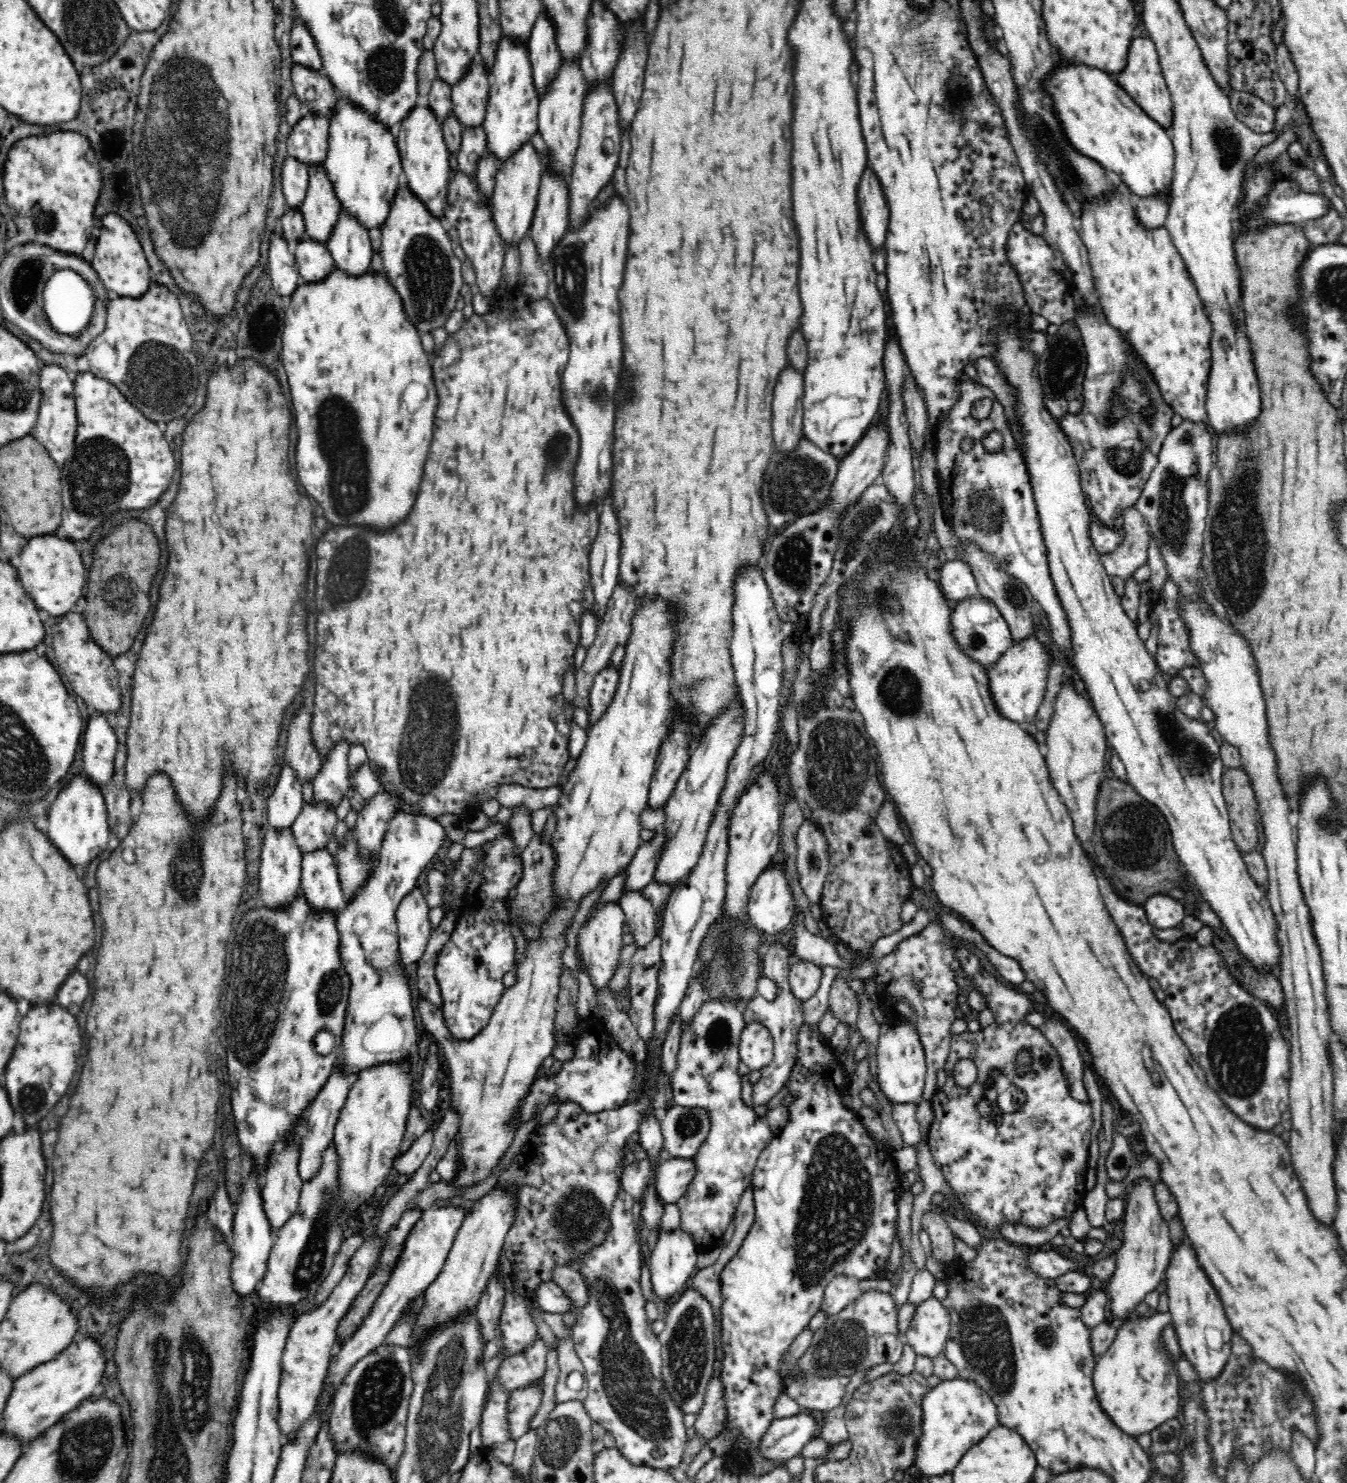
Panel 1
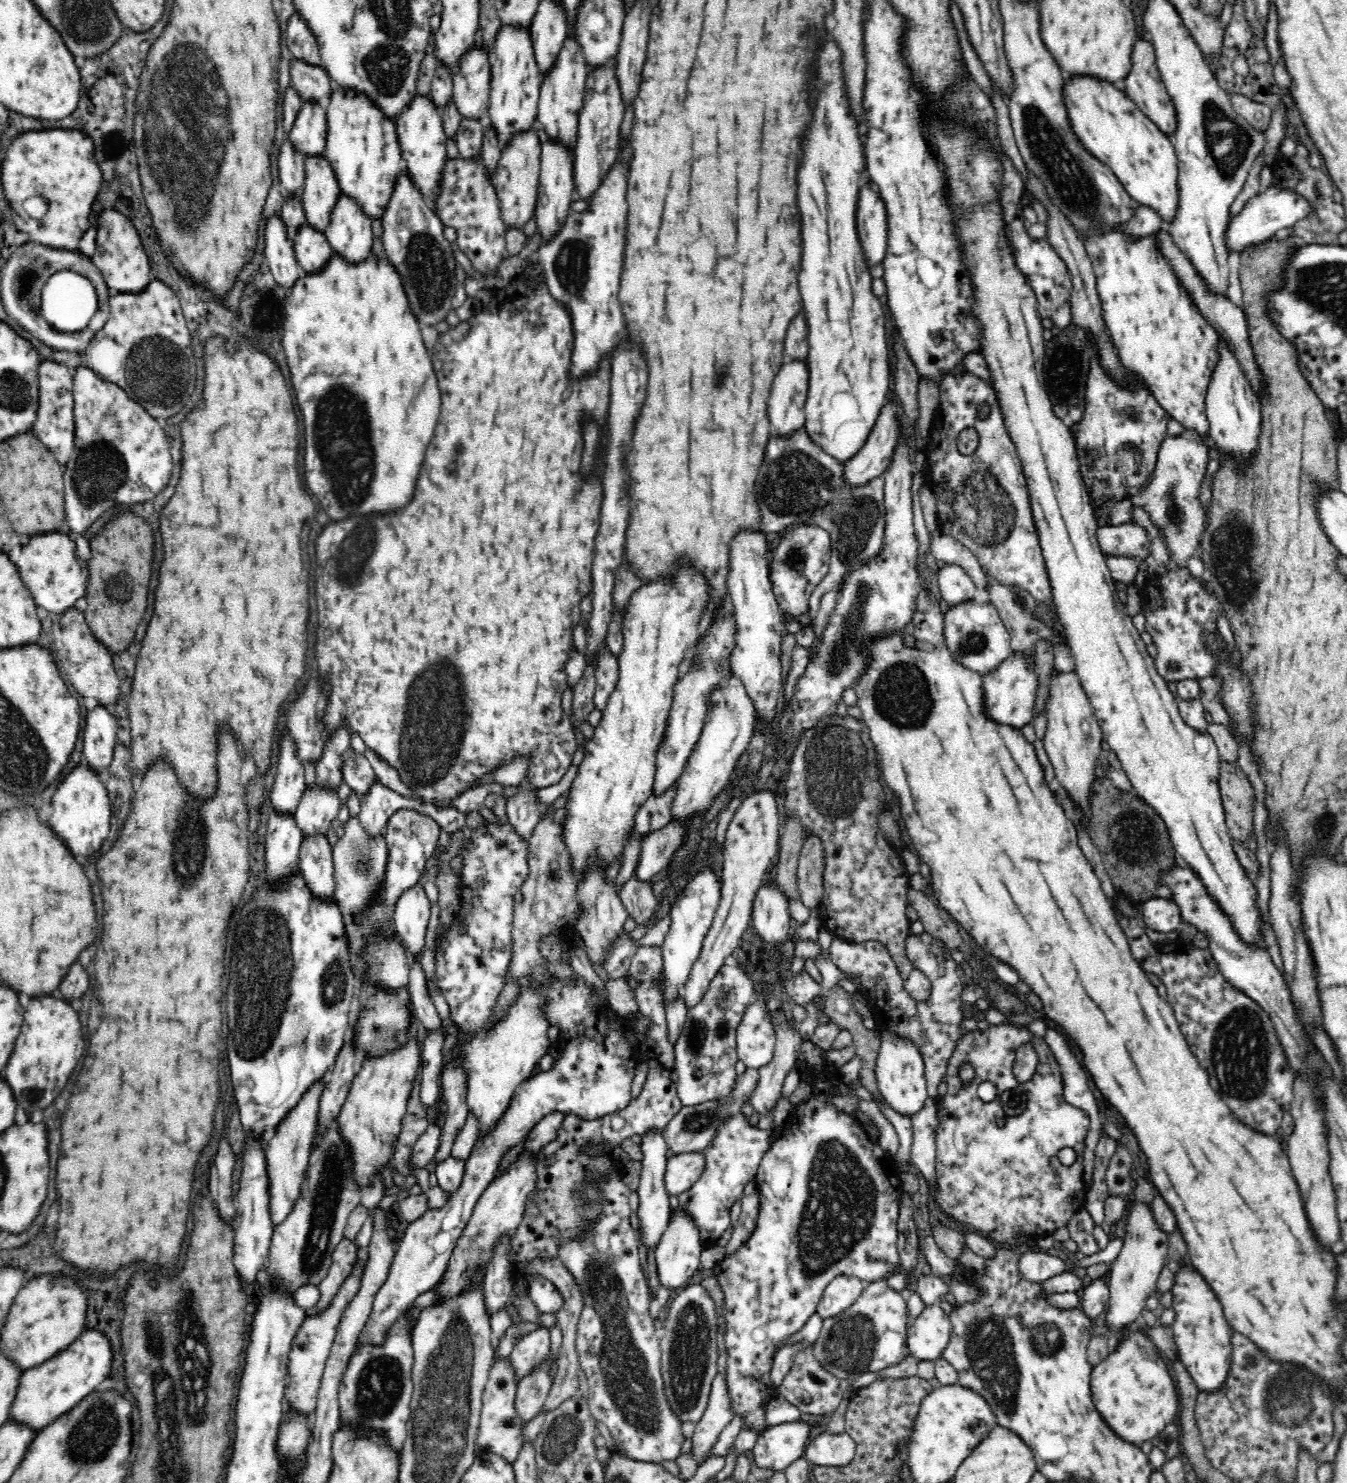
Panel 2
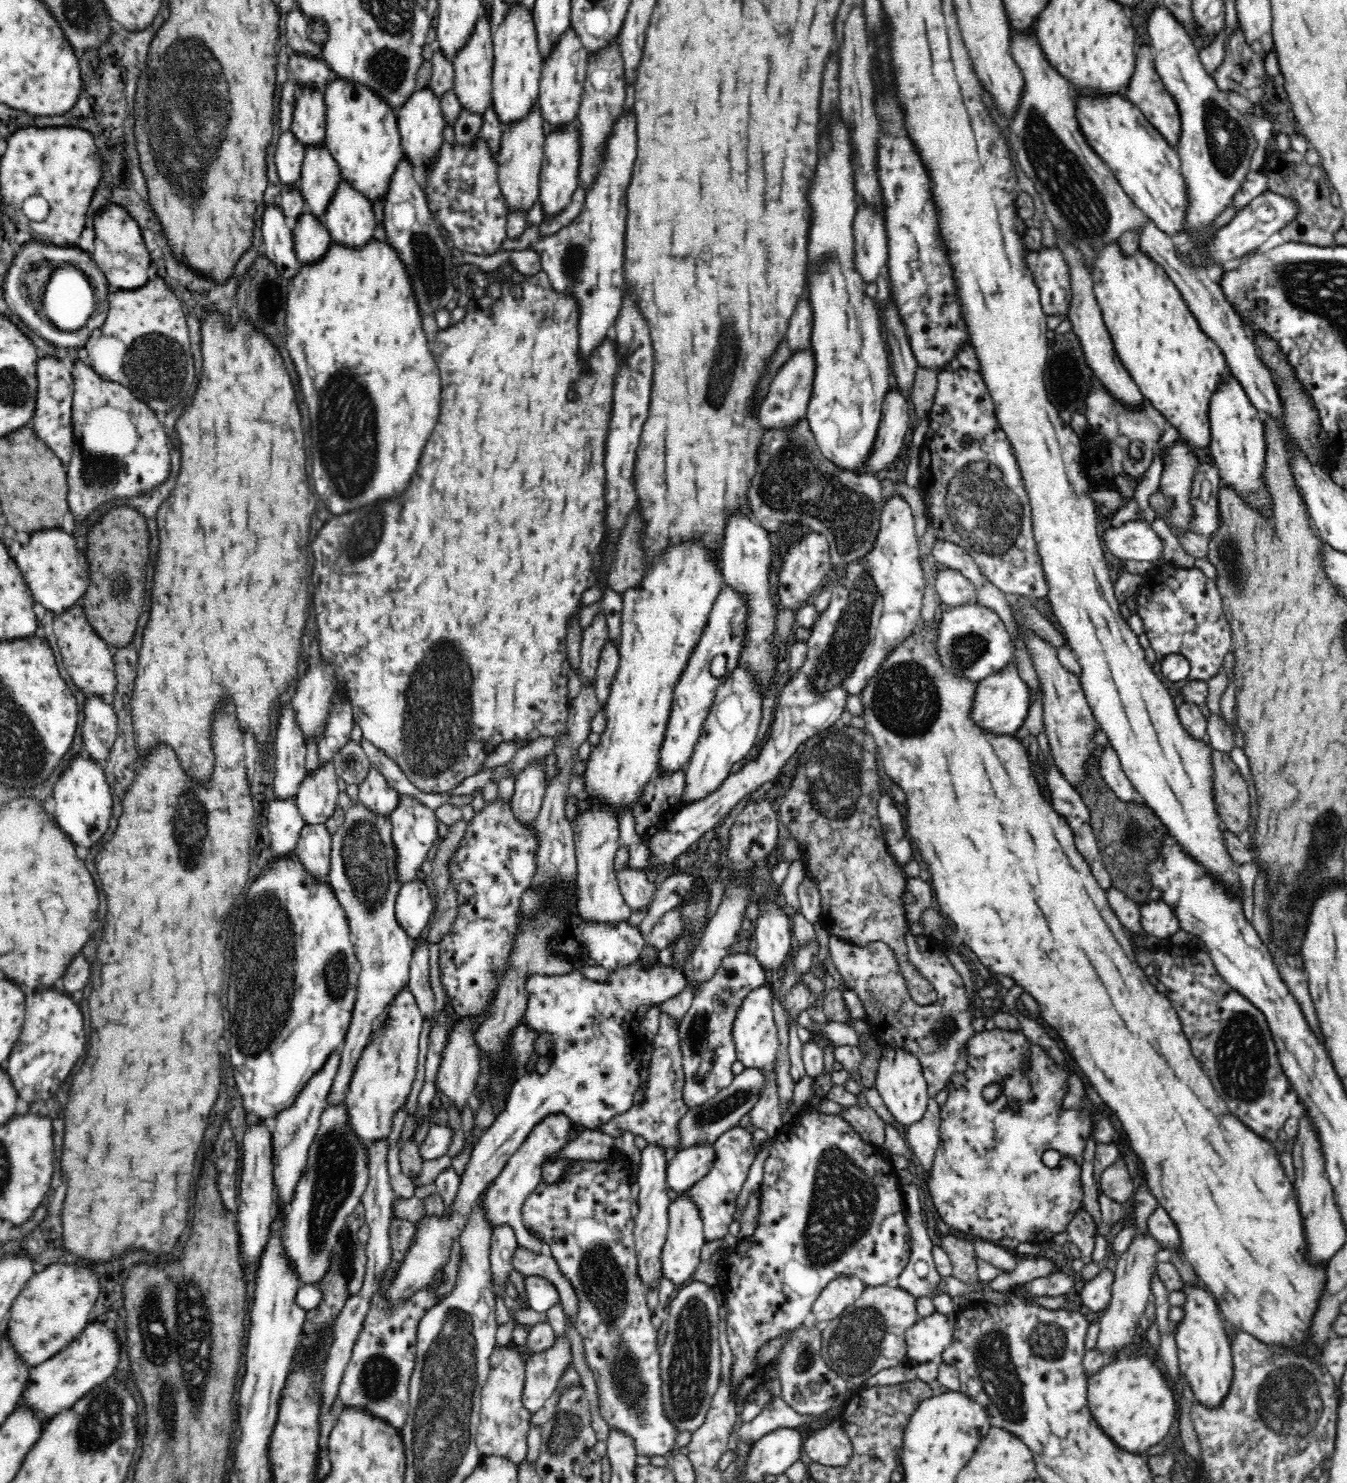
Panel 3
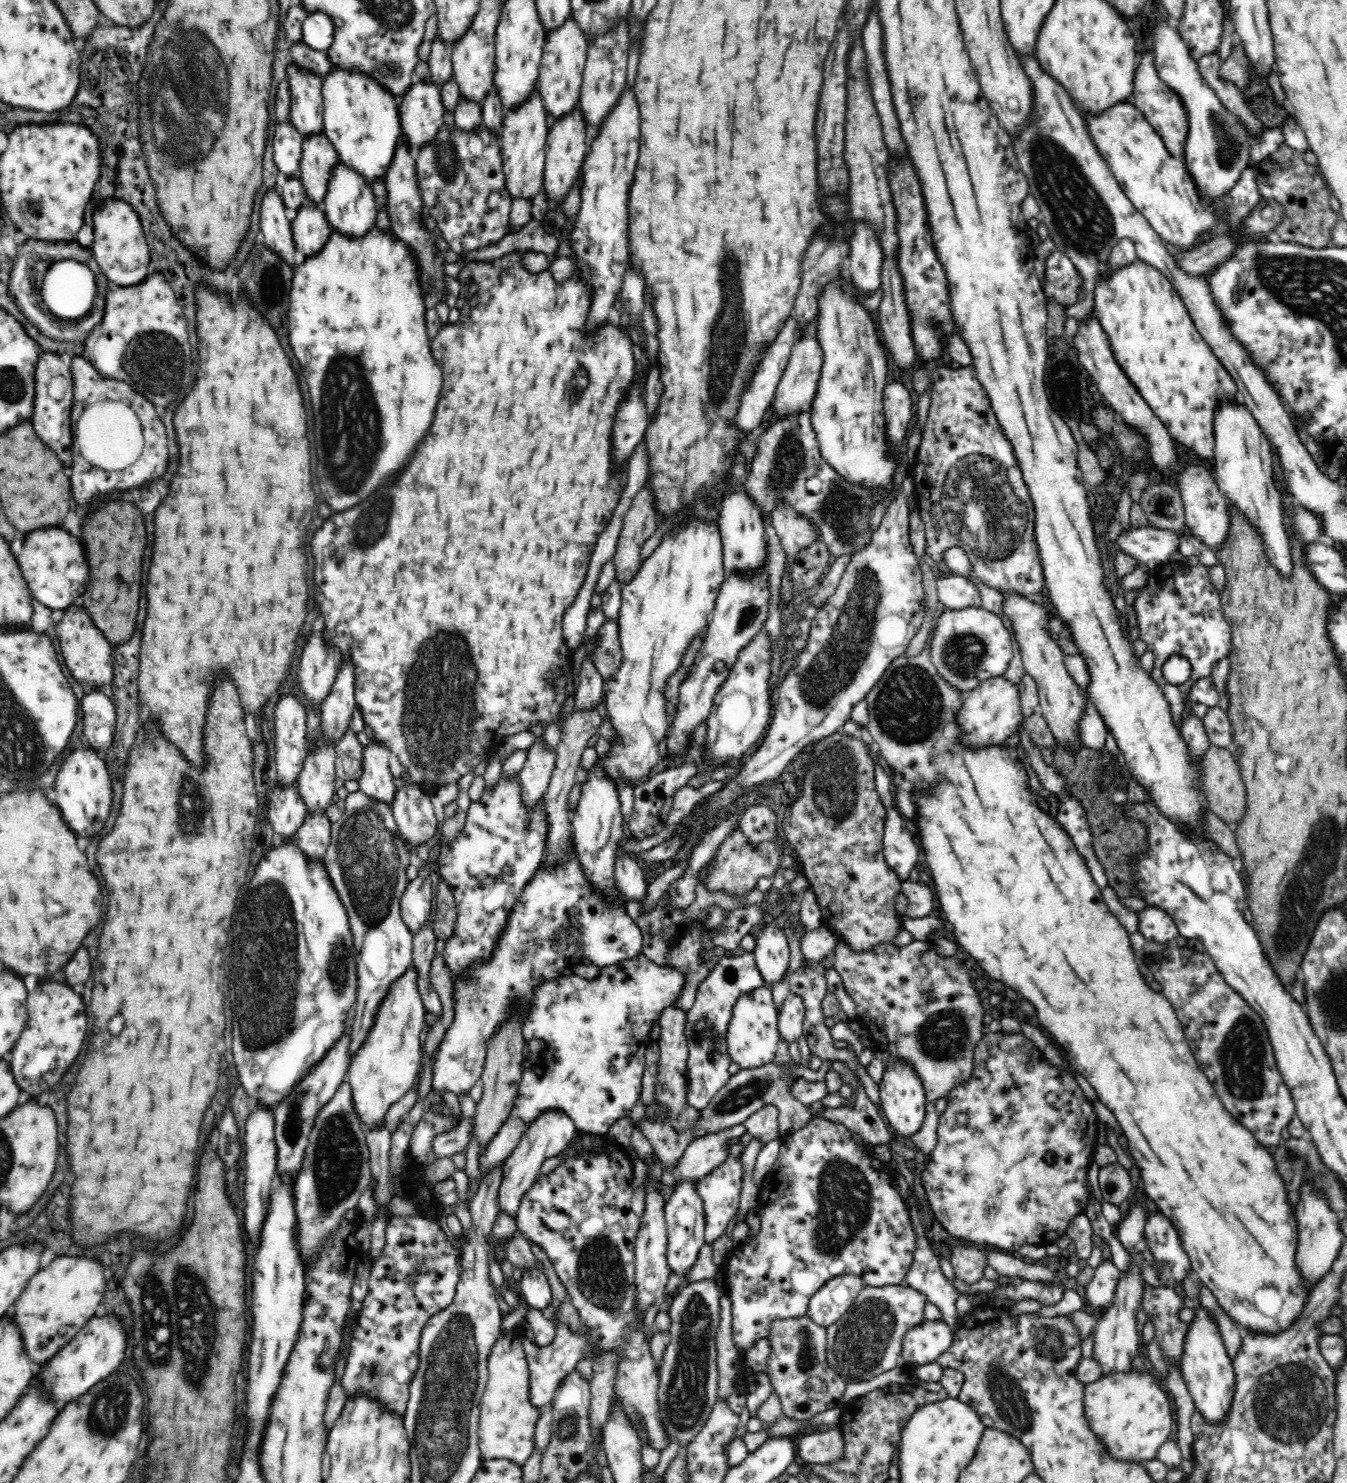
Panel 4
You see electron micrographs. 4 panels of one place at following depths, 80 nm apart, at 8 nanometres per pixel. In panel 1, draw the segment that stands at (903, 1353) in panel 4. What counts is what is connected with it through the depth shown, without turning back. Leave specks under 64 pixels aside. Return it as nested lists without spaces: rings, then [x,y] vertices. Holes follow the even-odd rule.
[[[936,1297],[921,1302],[910,1328],[904,1333],[906,1342],[918,1357],[935,1358],[943,1354],[950,1334],[948,1309]]]

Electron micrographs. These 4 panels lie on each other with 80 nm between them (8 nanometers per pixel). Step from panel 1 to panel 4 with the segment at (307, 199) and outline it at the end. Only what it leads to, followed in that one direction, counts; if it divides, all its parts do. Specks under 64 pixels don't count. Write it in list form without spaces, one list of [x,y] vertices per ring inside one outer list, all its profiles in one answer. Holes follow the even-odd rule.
[[[324,131],[304,135],[299,177],[311,202],[322,206],[328,178],[338,162],[337,150]]]

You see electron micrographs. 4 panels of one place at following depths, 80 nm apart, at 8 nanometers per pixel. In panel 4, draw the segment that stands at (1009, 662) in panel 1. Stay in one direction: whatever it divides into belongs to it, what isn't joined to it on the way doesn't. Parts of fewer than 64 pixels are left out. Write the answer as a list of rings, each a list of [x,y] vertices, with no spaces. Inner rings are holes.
[[[996,677],[985,680],[974,690],[961,693],[962,706],[956,714],[956,723],[961,731],[961,736],[956,739],[958,745],[975,751],[987,746],[998,746],[1018,732],[1018,724],[1023,722],[1018,690],[1018,685],[1011,684],[1004,677]]]

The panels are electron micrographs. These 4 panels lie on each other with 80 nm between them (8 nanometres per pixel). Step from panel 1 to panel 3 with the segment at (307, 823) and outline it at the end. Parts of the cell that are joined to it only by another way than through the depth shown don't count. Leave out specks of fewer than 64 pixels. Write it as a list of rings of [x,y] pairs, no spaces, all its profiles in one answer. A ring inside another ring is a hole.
[[[332,760],[308,770],[298,786],[295,801],[304,817],[305,824],[322,824],[336,810],[338,802],[338,779]]]

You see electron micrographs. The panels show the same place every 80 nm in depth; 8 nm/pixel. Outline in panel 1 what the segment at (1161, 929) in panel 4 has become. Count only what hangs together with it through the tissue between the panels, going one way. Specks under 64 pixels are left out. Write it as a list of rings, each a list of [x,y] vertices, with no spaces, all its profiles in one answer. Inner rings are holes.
[[[1174,893],[1152,895],[1143,904],[1148,922],[1156,929],[1174,929],[1187,913]]]

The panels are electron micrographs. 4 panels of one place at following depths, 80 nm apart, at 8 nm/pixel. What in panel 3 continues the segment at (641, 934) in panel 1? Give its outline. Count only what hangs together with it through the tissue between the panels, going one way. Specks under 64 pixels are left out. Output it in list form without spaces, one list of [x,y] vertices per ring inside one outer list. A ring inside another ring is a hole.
[[[629,864],[616,872],[619,889],[632,910],[642,910],[652,902],[658,885],[649,882],[643,870]]]

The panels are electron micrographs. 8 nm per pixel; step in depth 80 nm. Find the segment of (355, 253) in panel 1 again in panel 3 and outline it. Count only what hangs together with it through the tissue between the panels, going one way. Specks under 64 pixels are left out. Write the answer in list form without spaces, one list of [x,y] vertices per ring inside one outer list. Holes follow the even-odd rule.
[[[340,176],[330,204],[322,216],[331,239],[352,249],[365,246],[373,238],[377,225],[371,199],[356,190],[353,184]]]

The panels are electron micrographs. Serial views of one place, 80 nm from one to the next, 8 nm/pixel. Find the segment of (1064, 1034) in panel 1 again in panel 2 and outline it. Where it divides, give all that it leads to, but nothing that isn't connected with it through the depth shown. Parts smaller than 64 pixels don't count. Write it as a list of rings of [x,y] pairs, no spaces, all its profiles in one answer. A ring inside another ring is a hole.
[[[1048,1028],[1045,1041],[1052,1049],[1053,1055],[1056,1057],[1058,1064],[1060,1064],[1060,1069],[1062,1070],[1064,1101],[1076,1108],[1082,1109],[1083,1112],[1088,1113],[1089,1128],[1088,1132],[1086,1133],[1086,1138],[1084,1138],[1084,1152],[1082,1154],[1082,1178],[1086,1188],[1090,1188],[1090,1184],[1093,1180],[1095,1149],[1102,1133],[1102,1116],[1098,1108],[1098,1103],[1096,1102],[1094,1096],[1092,1096],[1092,1092],[1090,1092],[1090,1086],[1088,1086],[1088,1074],[1086,1074],[1086,1070],[1082,1068],[1080,1060],[1076,1058],[1076,1054],[1074,1054],[1072,1046],[1068,1044],[1066,1036],[1064,1036],[1064,1034],[1060,1034],[1058,1030]]]

